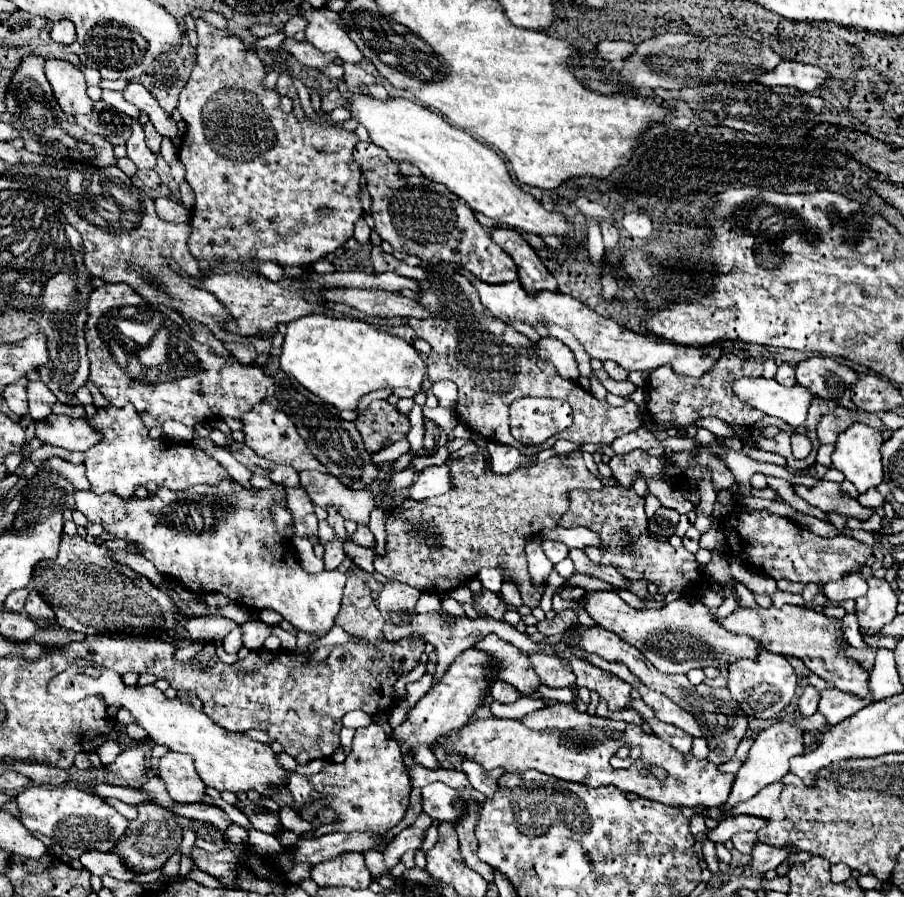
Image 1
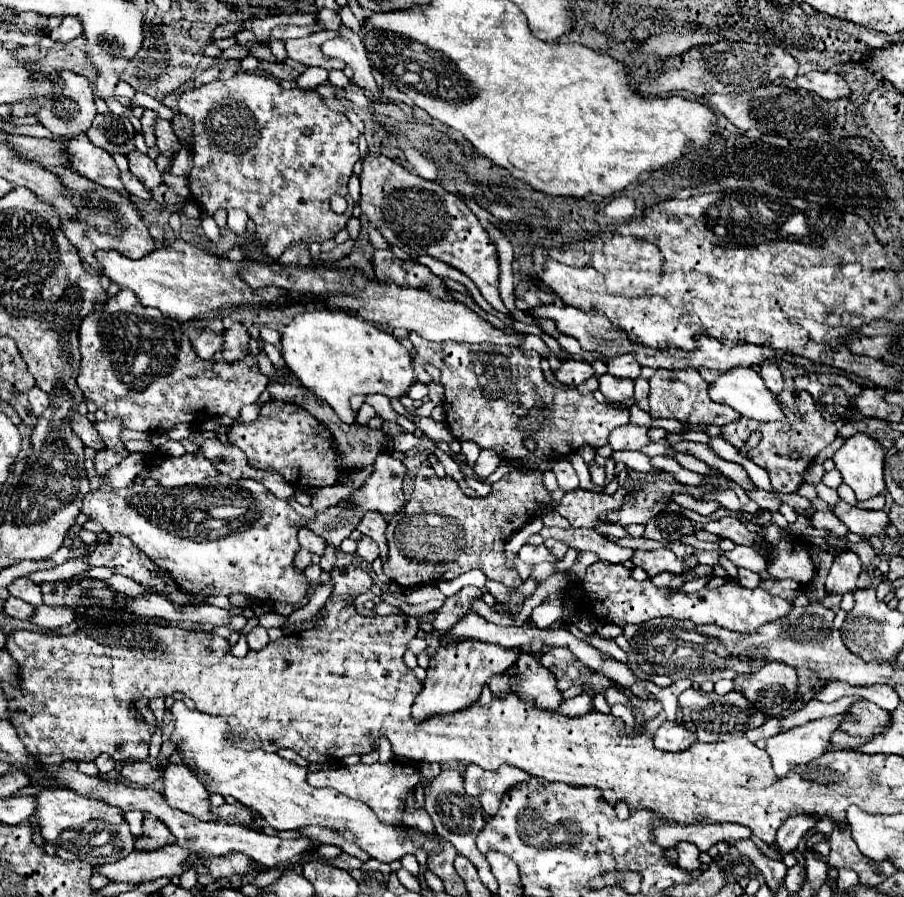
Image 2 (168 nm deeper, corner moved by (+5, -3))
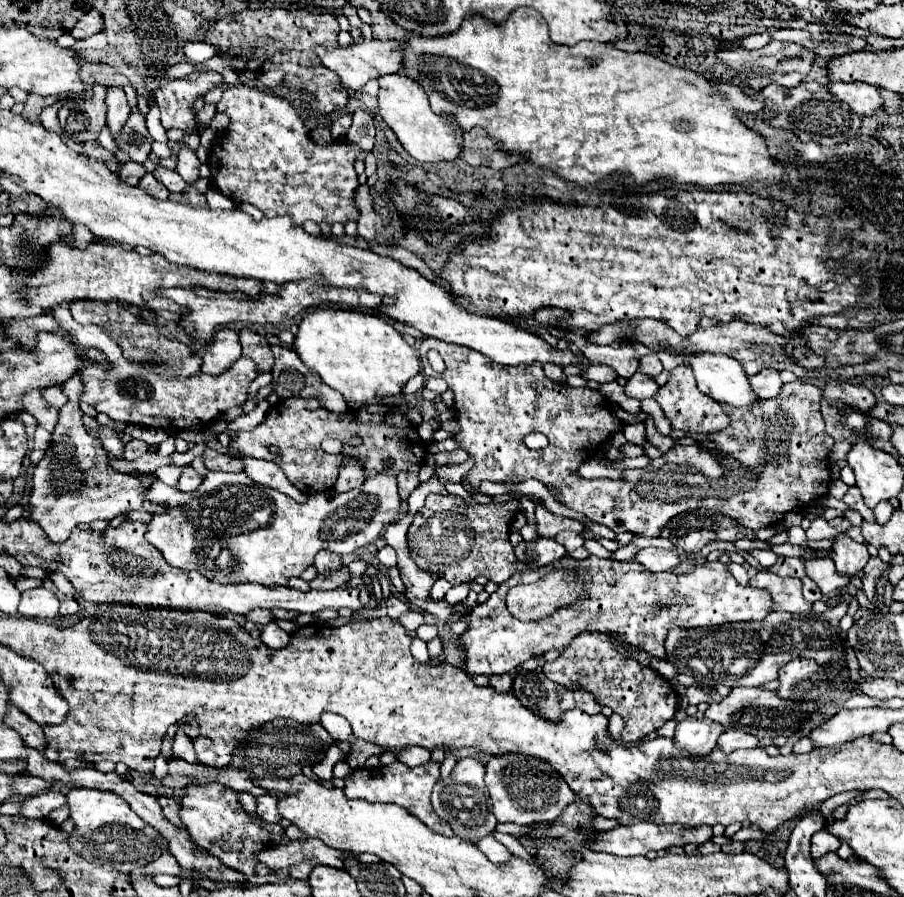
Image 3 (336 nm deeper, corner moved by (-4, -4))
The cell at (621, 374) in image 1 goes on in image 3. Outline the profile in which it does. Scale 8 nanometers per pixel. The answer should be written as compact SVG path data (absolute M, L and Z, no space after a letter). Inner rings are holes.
M652 352L652 354L648 354L648 356L642 356L640 358L640 370L644 372L644 374L648 374L648 376L658 376L664 368L662 368L662 362L660 362L660 358L658 358L658 354L656 352Z

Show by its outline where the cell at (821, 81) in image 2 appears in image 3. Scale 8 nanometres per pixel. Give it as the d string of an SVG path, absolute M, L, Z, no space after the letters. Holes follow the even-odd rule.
M832 82L830 88L834 96L846 102L860 116L874 116L884 106L884 100L876 86L868 86L862 82Z

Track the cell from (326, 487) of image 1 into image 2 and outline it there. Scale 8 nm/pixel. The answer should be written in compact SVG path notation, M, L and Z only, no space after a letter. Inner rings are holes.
M367 513L367 517L363 517L363 521L359 521L357 529L371 537L379 549L381 549L381 559L385 561L387 559L387 541L385 541L385 529L387 529L387 523L381 521L381 513Z

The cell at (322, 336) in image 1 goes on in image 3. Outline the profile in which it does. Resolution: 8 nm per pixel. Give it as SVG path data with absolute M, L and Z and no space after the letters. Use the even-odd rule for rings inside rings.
M324 308L306 314L298 326L294 350L308 368L316 370L320 378L330 388L338 390L348 406L354 408L378 396L400 394L406 382L420 372L416 350L390 322L366 312Z

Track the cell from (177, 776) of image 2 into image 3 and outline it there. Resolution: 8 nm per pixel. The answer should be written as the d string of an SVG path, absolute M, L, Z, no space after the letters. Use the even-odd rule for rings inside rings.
M206 784L206 786L188 786L186 796L180 808L182 824L188 828L192 840L202 846L206 852L218 856L228 868L242 874L272 874L268 866L256 860L256 852L270 846L272 832L262 828L252 820L252 816L242 808L238 794L222 784Z

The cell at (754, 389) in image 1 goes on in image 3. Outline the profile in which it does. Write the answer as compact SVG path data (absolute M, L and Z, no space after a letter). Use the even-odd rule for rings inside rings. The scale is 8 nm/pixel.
M664 346L662 348L664 352L672 354L672 356L678 356L682 354L684 356L684 364L688 368L692 368L694 372L694 378L696 378L696 384L698 384L698 390L704 392L706 396L714 398L716 402L720 404L730 404L730 406L738 406L738 408L752 408L756 404L756 394L752 392L750 384L748 384L748 376L742 368L740 362L736 362L734 358L726 356L726 354L712 354L712 352L702 352L702 354L684 354L684 352L678 352L670 346Z

